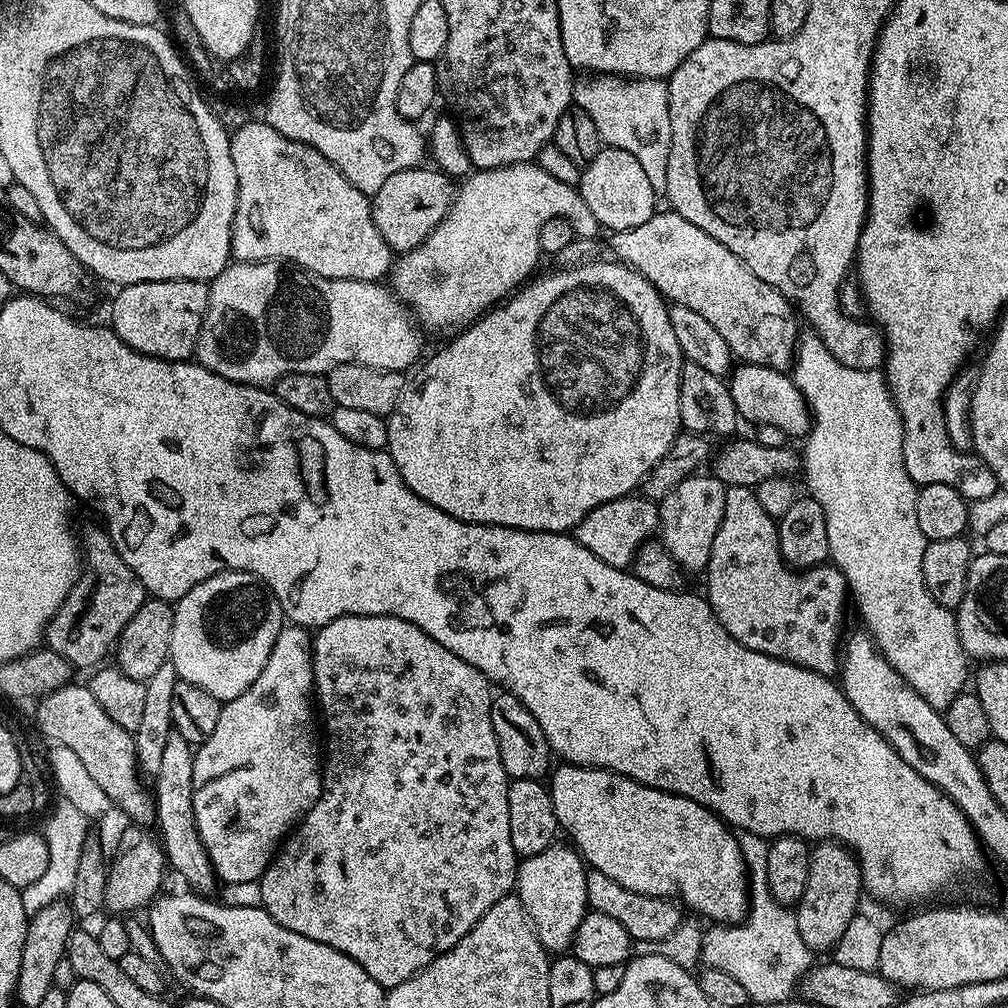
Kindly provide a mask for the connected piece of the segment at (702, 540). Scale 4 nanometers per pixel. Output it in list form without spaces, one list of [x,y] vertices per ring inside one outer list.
[[[697,474],[678,482],[678,486],[674,486],[674,490],[670,490],[670,494],[659,501],[658,539],[685,573],[703,573],[707,569],[710,550],[714,546],[714,534],[718,534],[718,526],[722,522],[725,491],[725,484],[716,476]]]

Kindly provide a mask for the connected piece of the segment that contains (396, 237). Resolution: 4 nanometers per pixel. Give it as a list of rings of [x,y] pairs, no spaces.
[[[432,166],[403,168],[390,174],[390,178],[386,178],[386,182],[382,182],[382,186],[378,186],[378,190],[371,193],[370,199],[378,234],[382,234],[393,253],[403,254],[414,250],[422,241],[428,239],[438,222],[446,218],[454,199],[454,180]]]

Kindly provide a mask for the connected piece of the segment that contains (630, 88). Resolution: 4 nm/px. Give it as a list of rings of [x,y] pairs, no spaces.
[[[596,76],[573,85],[573,103],[590,114],[605,147],[634,154],[658,194],[666,186],[666,165],[670,158],[670,102],[664,80],[633,80]]]

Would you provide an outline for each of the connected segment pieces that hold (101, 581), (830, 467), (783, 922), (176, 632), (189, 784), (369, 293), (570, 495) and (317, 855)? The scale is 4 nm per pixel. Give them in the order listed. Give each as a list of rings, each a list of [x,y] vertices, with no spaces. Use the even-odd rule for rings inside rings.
[[[99,523],[92,524],[82,532],[82,571],[79,580],[65,598],[64,605],[50,618],[44,630],[46,646],[54,654],[62,654],[73,669],[88,668],[92,670],[101,663],[104,655],[113,651],[120,639],[122,630],[134,614],[138,614],[138,606],[146,599],[142,582],[122,562],[122,554],[114,546],[107,531]]]
[[[815,334],[801,335],[796,346],[796,355],[794,363],[790,369],[790,375],[793,382],[798,386],[798,390],[803,394],[804,401],[808,403],[808,407],[812,414],[812,426],[808,429],[806,439],[803,441],[802,447],[802,477],[808,483],[807,495],[811,499],[816,500],[824,508],[826,514],[826,542],[828,543],[828,555],[831,563],[846,578],[848,590],[851,599],[856,599],[856,608],[860,611],[860,616],[864,619],[863,627],[867,629],[873,640],[876,641],[876,647],[879,648],[881,654],[886,658],[886,662],[890,662],[890,666],[894,666],[896,673],[908,683],[909,688],[913,688],[919,696],[924,698],[932,708],[943,710],[950,706],[950,702],[954,702],[954,698],[958,693],[965,691],[967,682],[970,680],[970,668],[968,672],[968,663],[970,657],[964,651],[962,642],[958,638],[958,630],[956,629],[955,611],[946,606],[942,606],[938,602],[934,602],[934,598],[926,590],[926,582],[922,578],[922,554],[926,550],[928,540],[922,534],[922,530],[918,530],[918,510],[916,509],[916,494],[918,485],[910,478],[910,474],[906,474],[906,462],[904,461],[904,451],[902,450],[902,442],[904,441],[904,427],[900,421],[900,412],[896,408],[896,403],[892,400],[892,391],[888,389],[888,382],[883,371],[867,372],[866,370],[850,370],[850,366],[842,366],[842,362],[838,362],[838,358],[834,358],[834,354],[830,354],[830,350],[826,350],[826,346]],[[844,508],[852,508],[848,512],[848,520],[844,520]],[[860,520],[860,529],[857,530],[856,536],[852,536],[852,524],[858,523]]]
[[[740,832],[738,839],[744,865],[750,877],[748,915],[738,924],[716,924],[703,929],[700,959],[705,965],[726,970],[746,990],[755,1004],[780,1004],[793,999],[805,972],[813,967],[814,954],[798,934],[796,913],[789,905],[779,904],[768,892],[766,854],[769,841],[758,834]]]
[[[219,572],[217,576],[206,578],[190,594],[186,594],[174,604],[174,630],[170,634],[170,662],[176,667],[177,677],[202,690],[214,694],[214,698],[227,702],[238,698],[258,678],[266,666],[275,639],[286,624],[284,611],[280,609],[278,598],[268,585],[249,572]]]
[[[175,730],[170,734],[162,754],[162,763],[154,778],[155,827],[160,827],[164,854],[169,865],[184,876],[189,889],[197,894],[212,894],[218,885],[218,877],[212,869],[210,858],[204,849],[202,838],[194,818],[194,748],[182,734]]]
[[[278,260],[232,262],[208,284],[208,305],[194,360],[222,378],[257,386],[275,385],[291,372],[327,374],[343,364],[404,374],[421,359],[424,340],[420,335],[421,329],[404,301],[383,283],[322,278]]]
[[[601,258],[593,260],[590,264],[584,264],[581,268],[552,270],[549,276],[544,276],[541,280],[535,280],[536,279],[533,279],[531,282],[525,283],[523,287],[513,292],[512,295],[507,297],[499,306],[493,307],[491,310],[485,312],[478,320],[463,329],[463,331],[457,335],[460,337],[458,337],[449,348],[444,348],[441,352],[434,353],[428,361],[425,359],[423,363],[415,369],[415,372],[417,371],[416,377],[410,380],[410,383],[405,387],[404,393],[400,395],[398,406],[393,410],[391,416],[387,417],[388,446],[386,450],[392,455],[394,466],[398,466],[398,474],[402,474],[406,486],[410,490],[414,490],[414,494],[418,494],[418,498],[430,502],[430,506],[438,506],[438,510],[450,514],[455,520],[470,522],[471,524],[497,524],[498,526],[506,526],[507,528],[530,530],[531,532],[571,533],[573,529],[575,529],[576,524],[582,522],[582,518],[590,510],[594,510],[598,506],[602,506],[611,500],[623,500],[625,496],[635,493],[637,489],[643,485],[644,479],[648,476],[648,471],[672,449],[674,438],[680,435],[682,431],[680,426],[680,411],[678,410],[682,353],[678,346],[678,338],[674,338],[674,330],[670,326],[669,305],[666,303],[664,297],[661,296],[660,291],[655,288],[641,272],[636,272],[633,268],[627,268],[626,265],[621,264],[618,260]]]
[[[343,616],[315,629],[311,648],[314,700],[322,717],[322,732],[326,737],[320,797],[303,820],[292,829],[260,877],[259,903],[270,914],[270,918],[274,918],[274,922],[286,930],[294,930],[294,934],[328,944],[334,950],[354,958],[354,962],[358,962],[358,966],[362,966],[362,970],[366,970],[374,982],[387,990],[406,982],[414,973],[421,972],[437,954],[453,948],[480,921],[482,914],[494,906],[494,902],[513,891],[516,883],[518,857],[514,842],[510,842],[508,809],[510,777],[502,766],[498,738],[494,738],[494,722],[490,722],[494,688],[478,669],[470,666],[470,662],[462,662],[458,654],[450,654],[450,650],[446,650],[442,642],[434,642],[426,630],[418,630],[414,622],[393,616]]]

